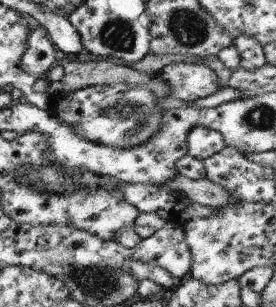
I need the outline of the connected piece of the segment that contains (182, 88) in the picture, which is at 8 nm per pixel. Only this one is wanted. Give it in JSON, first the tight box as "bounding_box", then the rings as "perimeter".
{"bounding_box":[154,62,220,102],"perimeter":[[[174,62],[154,74],[170,85],[170,97],[192,102],[213,95],[220,89],[220,79],[213,69],[204,64]]]}

